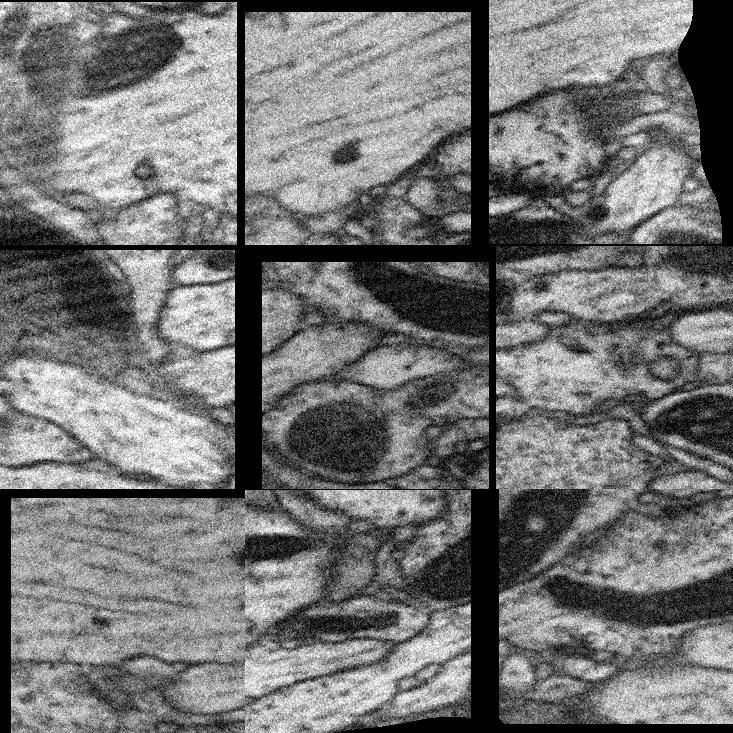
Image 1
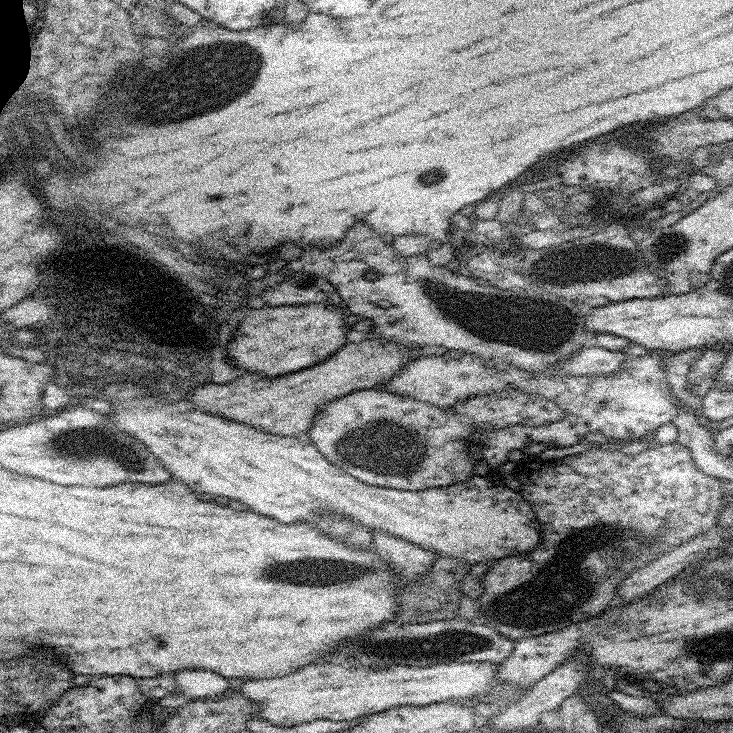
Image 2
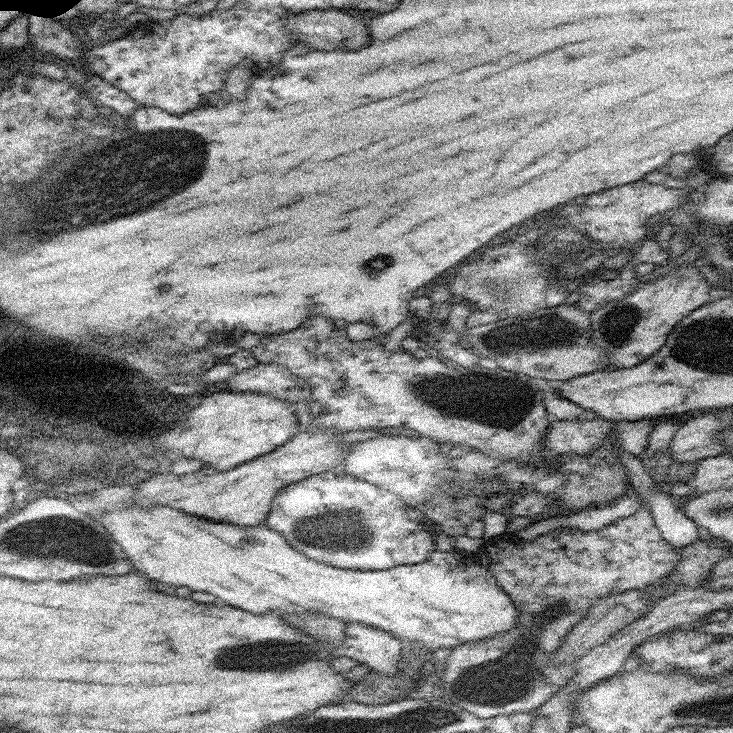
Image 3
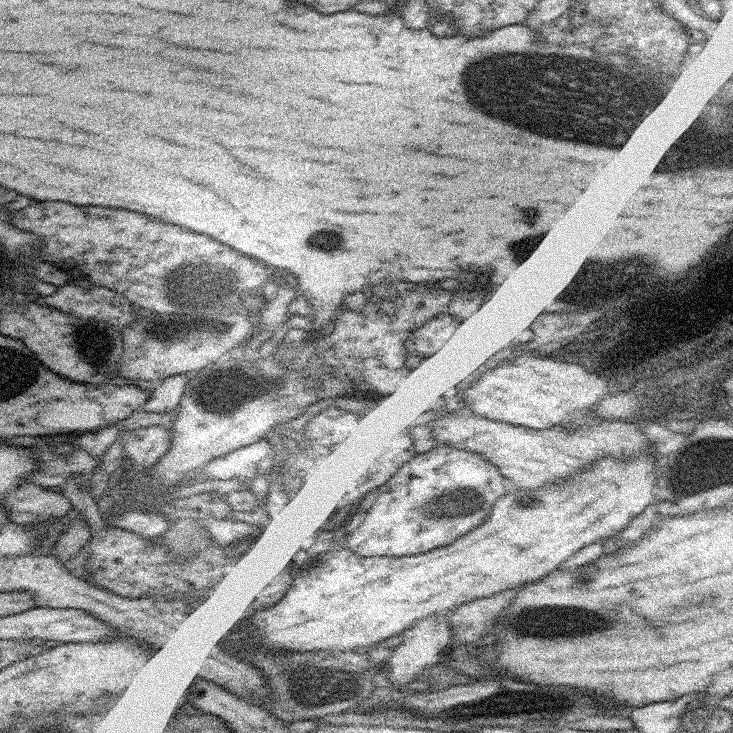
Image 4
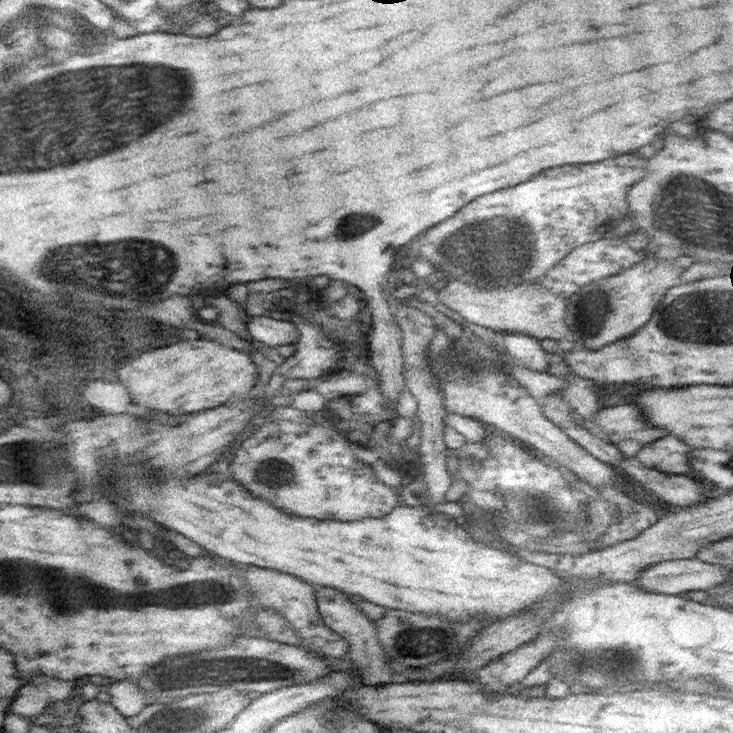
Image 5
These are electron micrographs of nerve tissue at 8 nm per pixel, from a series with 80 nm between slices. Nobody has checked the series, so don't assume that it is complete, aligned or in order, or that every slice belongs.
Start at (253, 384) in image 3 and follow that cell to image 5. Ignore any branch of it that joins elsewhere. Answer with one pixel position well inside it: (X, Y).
(269, 331)

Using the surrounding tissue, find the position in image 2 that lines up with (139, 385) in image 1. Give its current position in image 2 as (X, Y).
(220, 404)

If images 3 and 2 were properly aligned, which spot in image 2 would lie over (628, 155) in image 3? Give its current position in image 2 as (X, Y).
(680, 87)

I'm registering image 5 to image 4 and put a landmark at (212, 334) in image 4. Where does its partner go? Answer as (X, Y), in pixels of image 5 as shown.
(483, 298)

